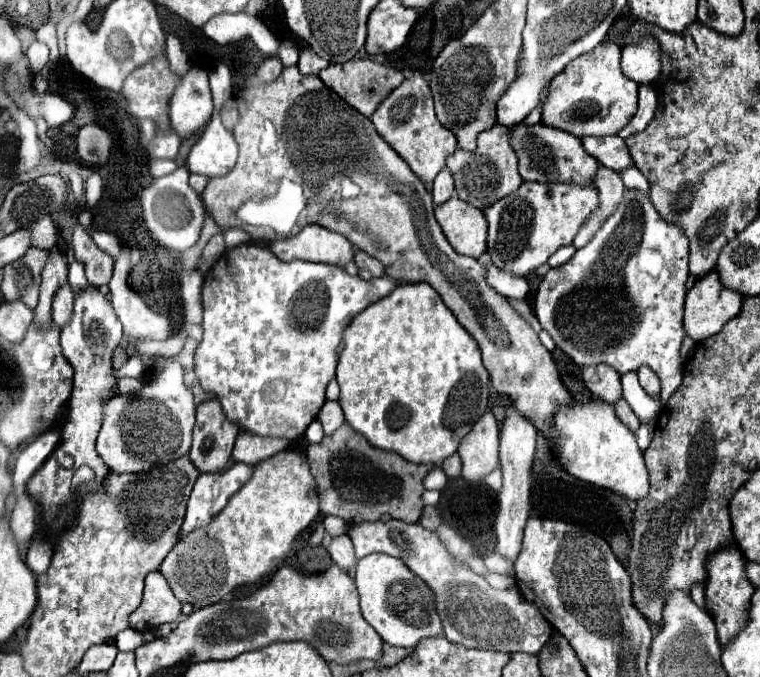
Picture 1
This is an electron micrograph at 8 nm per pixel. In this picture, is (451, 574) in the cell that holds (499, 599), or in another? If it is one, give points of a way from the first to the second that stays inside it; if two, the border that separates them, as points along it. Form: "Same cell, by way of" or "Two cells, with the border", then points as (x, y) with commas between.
Same cell, by way of (479, 582)

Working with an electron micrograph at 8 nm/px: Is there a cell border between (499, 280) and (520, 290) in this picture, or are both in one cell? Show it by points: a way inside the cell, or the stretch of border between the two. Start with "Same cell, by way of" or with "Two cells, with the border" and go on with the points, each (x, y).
Same cell, by way of (510, 290)

